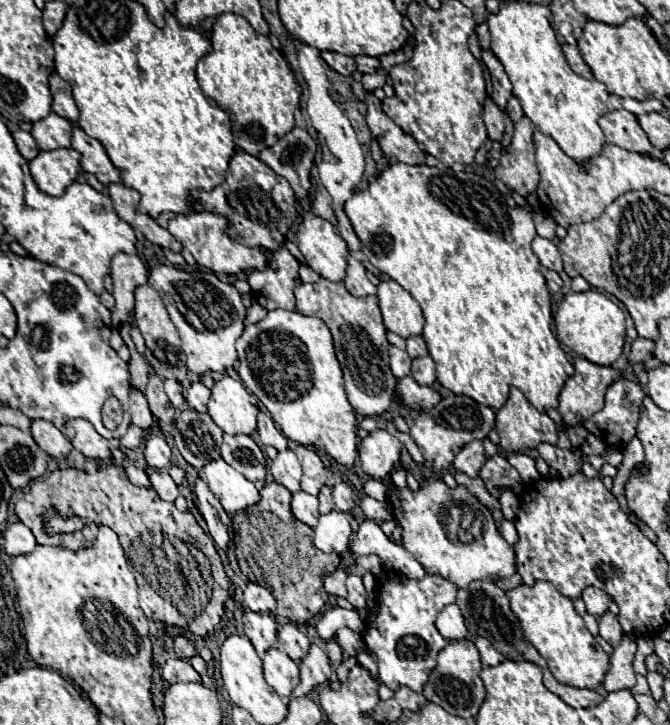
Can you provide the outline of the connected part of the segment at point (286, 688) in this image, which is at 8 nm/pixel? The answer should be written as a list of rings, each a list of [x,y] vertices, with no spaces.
[[[270,648],[266,656],[262,658],[264,662],[264,678],[266,682],[282,696],[288,698],[294,690],[294,686],[300,682],[298,678],[298,666],[290,660],[286,652],[280,652],[278,648]]]

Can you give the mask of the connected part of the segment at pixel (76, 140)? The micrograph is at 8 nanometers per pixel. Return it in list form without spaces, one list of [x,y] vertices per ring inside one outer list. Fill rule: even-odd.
[[[74,128],[74,136],[72,136],[72,148],[78,150],[82,154],[82,168],[90,174],[94,174],[104,186],[108,184],[120,184],[120,172],[114,168],[114,164],[110,162],[104,146],[96,140],[90,138],[84,130]]]

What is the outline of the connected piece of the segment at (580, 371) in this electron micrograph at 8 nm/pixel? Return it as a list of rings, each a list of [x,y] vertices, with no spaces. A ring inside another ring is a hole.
[[[576,358],[574,370],[574,376],[566,380],[558,396],[558,412],[566,426],[584,424],[584,420],[604,408],[604,392],[618,378],[614,368],[592,364],[586,358]]]

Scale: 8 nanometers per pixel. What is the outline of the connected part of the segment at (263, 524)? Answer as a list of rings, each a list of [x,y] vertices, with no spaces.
[[[268,484],[260,490],[262,498],[256,506],[244,510],[244,512],[238,512],[232,522],[238,524],[238,528],[234,528],[234,544],[236,544],[236,556],[238,556],[238,562],[240,562],[240,570],[242,574],[248,578],[248,580],[256,580],[260,584],[268,584],[268,588],[272,588],[272,594],[278,602],[278,614],[296,622],[296,624],[306,624],[310,622],[312,618],[320,616],[326,602],[328,602],[328,594],[322,586],[322,580],[326,576],[326,568],[336,568],[338,566],[338,558],[334,554],[324,554],[320,552],[314,544],[312,544],[312,538],[306,534],[306,526],[296,520],[292,516],[292,510],[290,510],[290,492],[280,486],[280,484]]]

